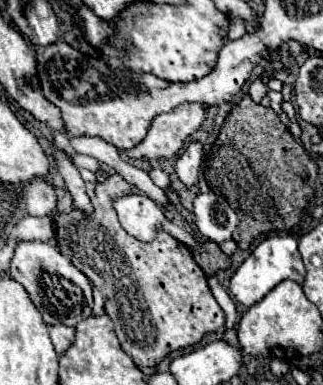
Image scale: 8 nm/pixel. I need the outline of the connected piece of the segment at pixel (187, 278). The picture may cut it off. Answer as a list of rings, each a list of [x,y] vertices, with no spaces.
[[[108,174],[94,190],[92,214],[82,214],[82,210],[74,210],[74,208],[64,214],[54,214],[54,238],[58,252],[62,256],[68,256],[70,262],[78,270],[82,270],[102,292],[106,300],[106,314],[114,322],[114,332],[120,340],[120,346],[132,356],[138,368],[146,368],[146,366],[156,366],[166,354],[198,344],[204,334],[222,328],[224,312],[214,300],[208,280],[202,268],[194,262],[192,252],[186,244],[178,242],[164,230],[158,230],[156,238],[148,244],[138,242],[136,238],[126,234],[126,230],[118,222],[114,210],[114,198],[126,196],[130,192],[132,188],[124,178],[120,178],[118,174]]]

